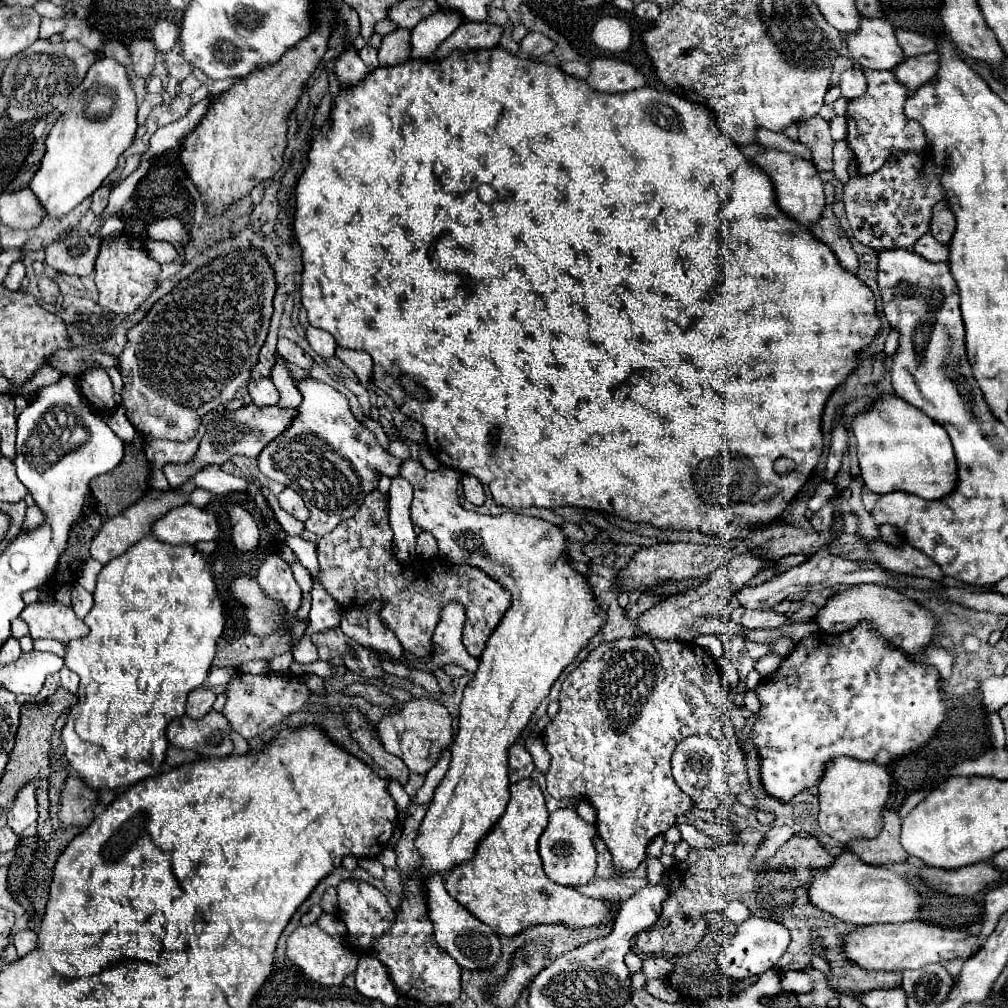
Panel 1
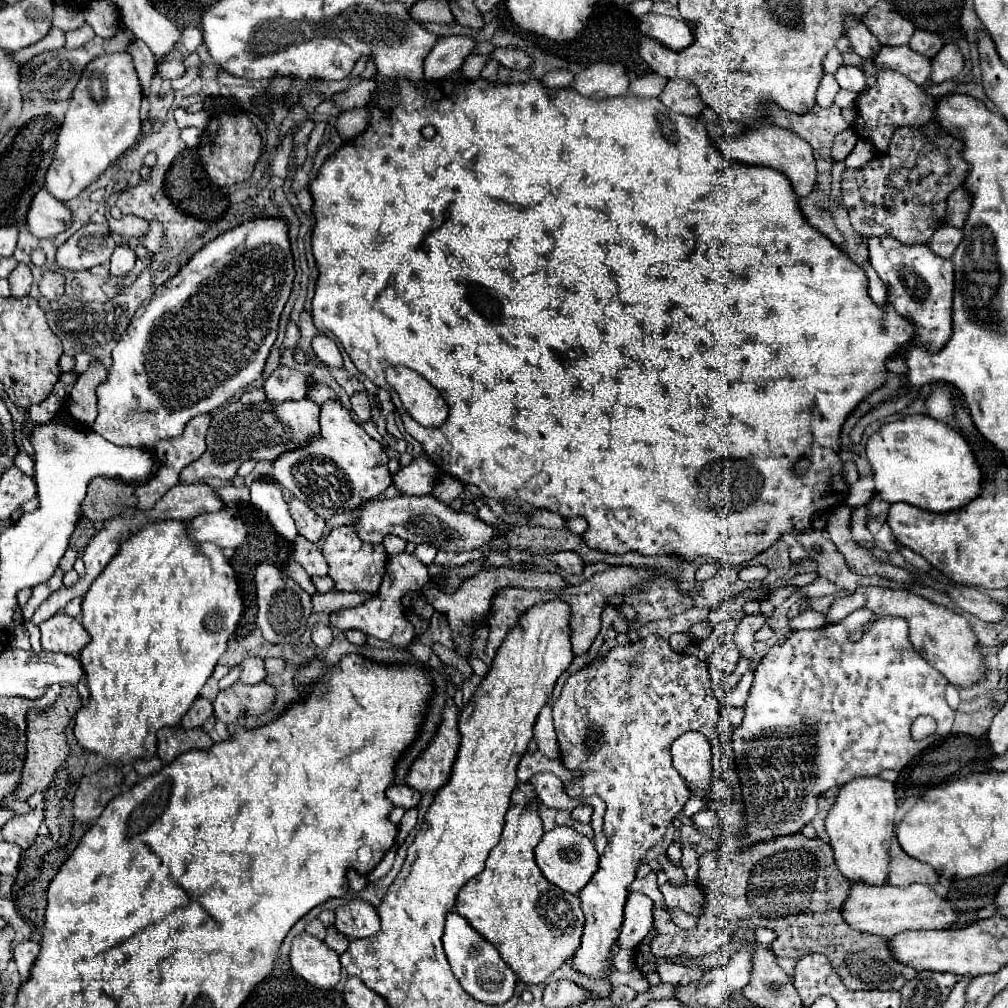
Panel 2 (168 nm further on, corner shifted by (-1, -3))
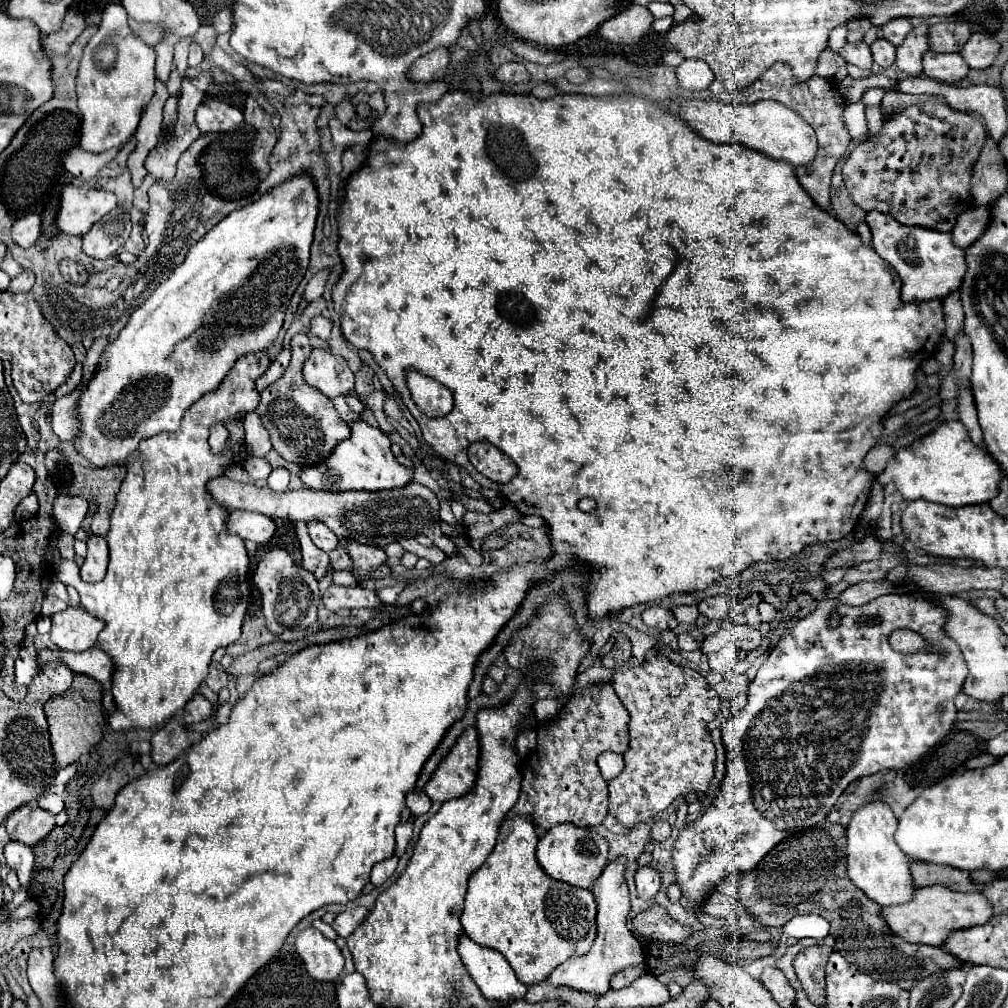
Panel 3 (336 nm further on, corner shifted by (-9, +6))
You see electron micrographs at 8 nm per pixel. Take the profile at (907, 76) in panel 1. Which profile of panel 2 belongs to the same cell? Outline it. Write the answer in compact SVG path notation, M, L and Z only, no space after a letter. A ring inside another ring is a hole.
M946 44L938 56L932 58L932 72L930 72L930 86L940 84L944 80L952 80L962 70L962 52L956 44Z

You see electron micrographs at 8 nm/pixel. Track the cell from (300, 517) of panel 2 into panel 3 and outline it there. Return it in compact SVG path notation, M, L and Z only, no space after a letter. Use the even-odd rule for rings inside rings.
M310 521L308 523L308 531L310 531L310 539L314 541L316 547L320 547L322 551L330 553L338 547L338 537L320 521Z

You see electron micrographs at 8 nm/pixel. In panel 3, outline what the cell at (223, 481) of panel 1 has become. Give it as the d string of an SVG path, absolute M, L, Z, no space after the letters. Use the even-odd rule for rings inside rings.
M247 457L244 468L255 480L267 479L272 471L270 463L266 459L258 457Z

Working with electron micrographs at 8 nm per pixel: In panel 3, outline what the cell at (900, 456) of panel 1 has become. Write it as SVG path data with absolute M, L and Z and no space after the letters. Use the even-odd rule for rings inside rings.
M946 421L924 439L914 441L912 447L900 449L878 477L882 485L892 481L904 499L932 501L948 507L982 505L998 495L998 481L1002 471L998 463L978 445L970 441L966 427L960 421Z

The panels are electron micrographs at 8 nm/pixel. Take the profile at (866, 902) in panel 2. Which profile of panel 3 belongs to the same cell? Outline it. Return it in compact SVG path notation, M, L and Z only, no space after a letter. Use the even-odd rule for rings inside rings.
M942 885L916 889L914 899L910 903L882 909L882 917L886 917L886 923L896 935L906 939L908 943L924 943L932 947L944 947L948 933L958 931L958 929L970 929L974 925L982 925L990 921L992 915L994 915L992 903L982 893L976 893L976 891L960 893L960 891L942 887Z

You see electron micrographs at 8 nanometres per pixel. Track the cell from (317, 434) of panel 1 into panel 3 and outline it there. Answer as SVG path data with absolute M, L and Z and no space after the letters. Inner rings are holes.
M366 421L350 423L352 435L338 443L332 455L314 467L306 467L300 473L300 479L310 489L326 489L326 491L344 491L344 489L360 489L360 491L384 491L406 487L412 481L412 469L404 467L392 455L391 441L376 427L370 427Z

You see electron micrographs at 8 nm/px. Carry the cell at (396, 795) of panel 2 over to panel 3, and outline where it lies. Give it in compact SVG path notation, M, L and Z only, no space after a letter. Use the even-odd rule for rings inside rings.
M410 791L410 793L406 795L406 807L410 809L410 813L412 813L414 817L420 817L420 815L428 813L430 805L432 805L432 801L430 801L428 795L422 793L422 791Z

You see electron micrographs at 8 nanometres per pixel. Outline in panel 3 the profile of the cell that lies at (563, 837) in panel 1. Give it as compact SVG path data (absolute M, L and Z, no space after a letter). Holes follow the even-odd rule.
M566 823L550 829L544 837L538 839L536 859L544 873L552 879L558 879L574 887L590 889L590 885L594 885L594 881L600 877L608 863L608 843L596 831L580 829L576 825Z

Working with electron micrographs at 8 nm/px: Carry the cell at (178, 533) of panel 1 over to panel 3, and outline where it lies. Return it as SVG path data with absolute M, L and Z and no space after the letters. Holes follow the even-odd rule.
M232 511L226 525L230 533L240 535L242 539L254 541L258 545L268 543L276 533L276 523L270 517L254 511Z

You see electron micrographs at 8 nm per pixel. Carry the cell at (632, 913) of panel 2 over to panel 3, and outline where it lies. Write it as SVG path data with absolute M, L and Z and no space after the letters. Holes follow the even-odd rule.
M646 865L646 867L636 869L638 897L652 899L660 891L660 887L662 887L662 877L660 877L660 871L654 865Z

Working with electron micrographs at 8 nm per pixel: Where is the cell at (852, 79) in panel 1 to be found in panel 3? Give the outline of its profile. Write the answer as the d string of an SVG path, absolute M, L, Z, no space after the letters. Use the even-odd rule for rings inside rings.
M856 43L856 45L844 45L840 51L838 51L846 63L852 63L852 65L858 65L858 67L866 67L870 69L872 67L872 55L870 55L870 45L866 43Z

